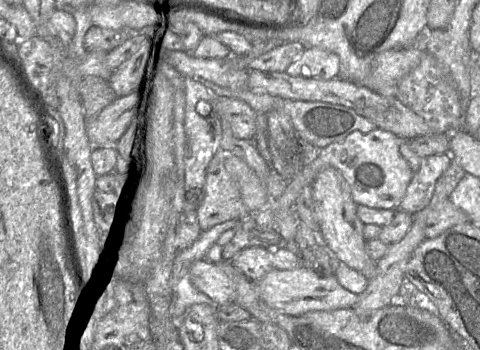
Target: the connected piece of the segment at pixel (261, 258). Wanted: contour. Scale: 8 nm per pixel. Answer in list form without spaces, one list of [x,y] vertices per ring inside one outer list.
[[[260,246],[243,249],[232,261],[233,265],[253,282],[257,282],[273,269],[271,251]]]

